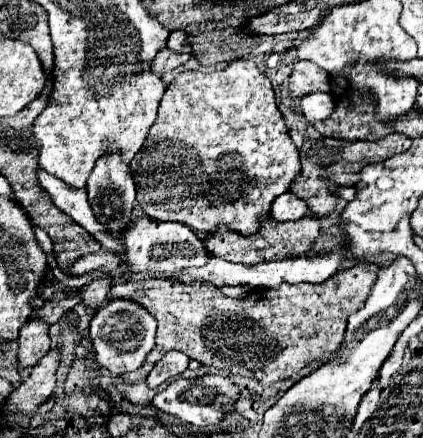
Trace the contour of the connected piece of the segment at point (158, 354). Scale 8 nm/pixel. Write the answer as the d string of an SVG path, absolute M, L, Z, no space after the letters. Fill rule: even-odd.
M364 262L358 264L350 270L334 274L330 280L322 284L282 284L278 288L262 288L262 290L252 290L248 296L234 300L224 296L218 288L206 286L204 283L182 284L170 279L158 279L148 282L138 294L134 294L134 288L122 280L116 280L110 288L110 298L130 298L138 302L140 306L146 306L158 320L158 332L156 332L156 344L152 352L146 356L144 364L140 370L130 372L122 376L126 382L138 382L144 380L152 366L170 350L180 350L188 354L190 358L198 360L200 364L214 366L220 370L226 370L230 374L238 376L252 376L258 378L262 386L272 386L278 380L290 378L298 374L302 368L306 368L310 362L318 360L324 354L324 362L336 354L338 346L342 344L344 332L346 332L346 318L350 312L356 312L364 306L370 288L374 286L374 278L378 274L378 266Z

